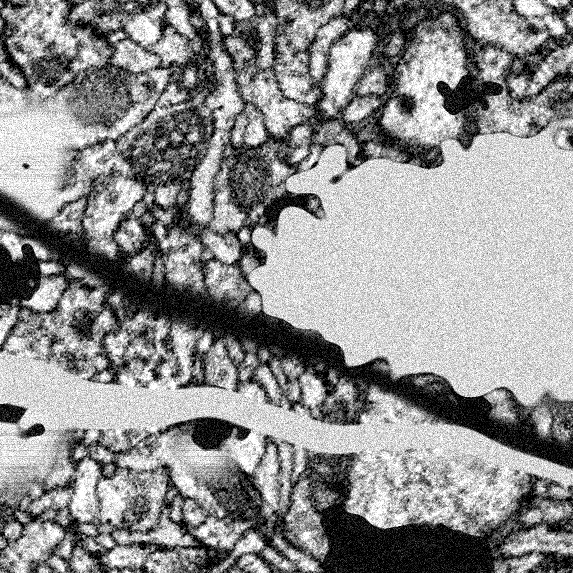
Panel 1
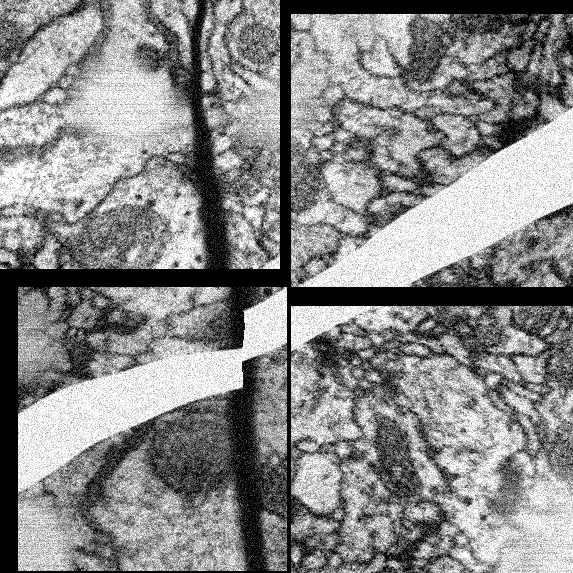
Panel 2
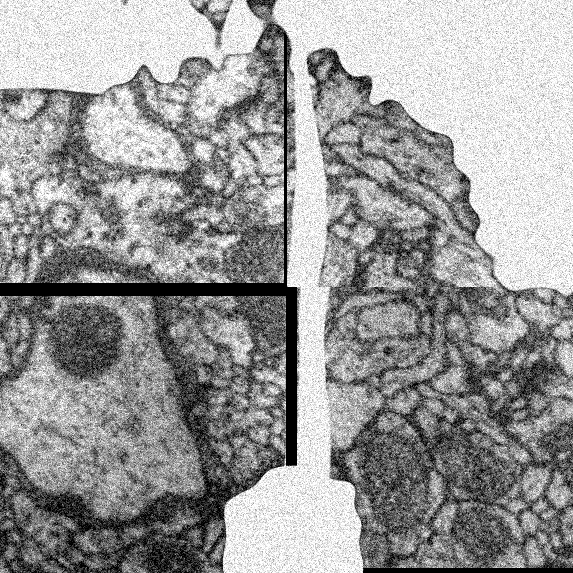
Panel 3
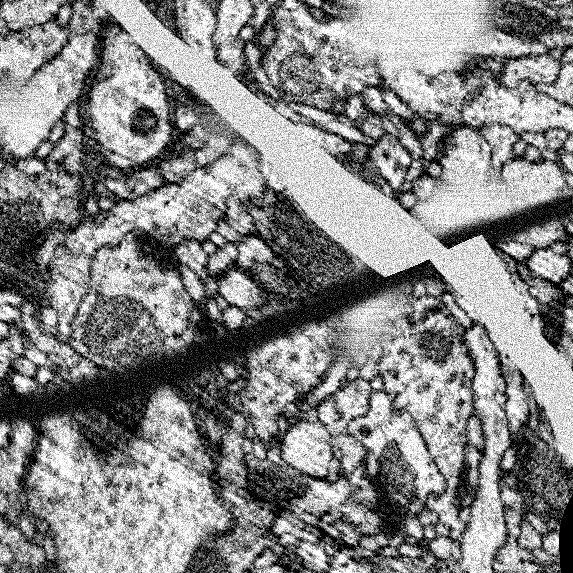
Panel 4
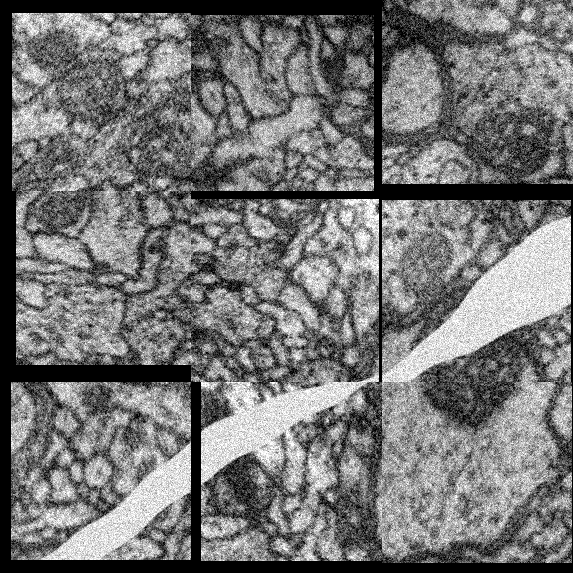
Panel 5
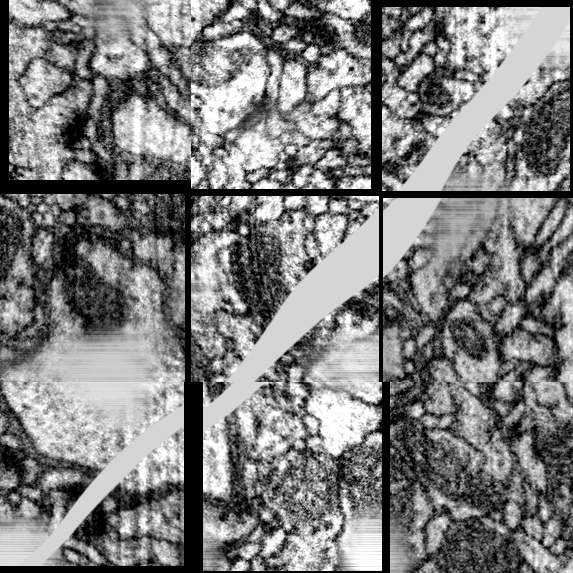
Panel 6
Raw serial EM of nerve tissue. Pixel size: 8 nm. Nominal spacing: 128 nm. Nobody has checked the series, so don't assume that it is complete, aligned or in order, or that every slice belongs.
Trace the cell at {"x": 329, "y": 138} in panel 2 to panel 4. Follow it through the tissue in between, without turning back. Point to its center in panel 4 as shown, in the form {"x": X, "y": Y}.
{"x": 391, "y": 158}

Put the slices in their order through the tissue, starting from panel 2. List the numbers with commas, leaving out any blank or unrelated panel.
2, 4, 1, 5, 3, 6

